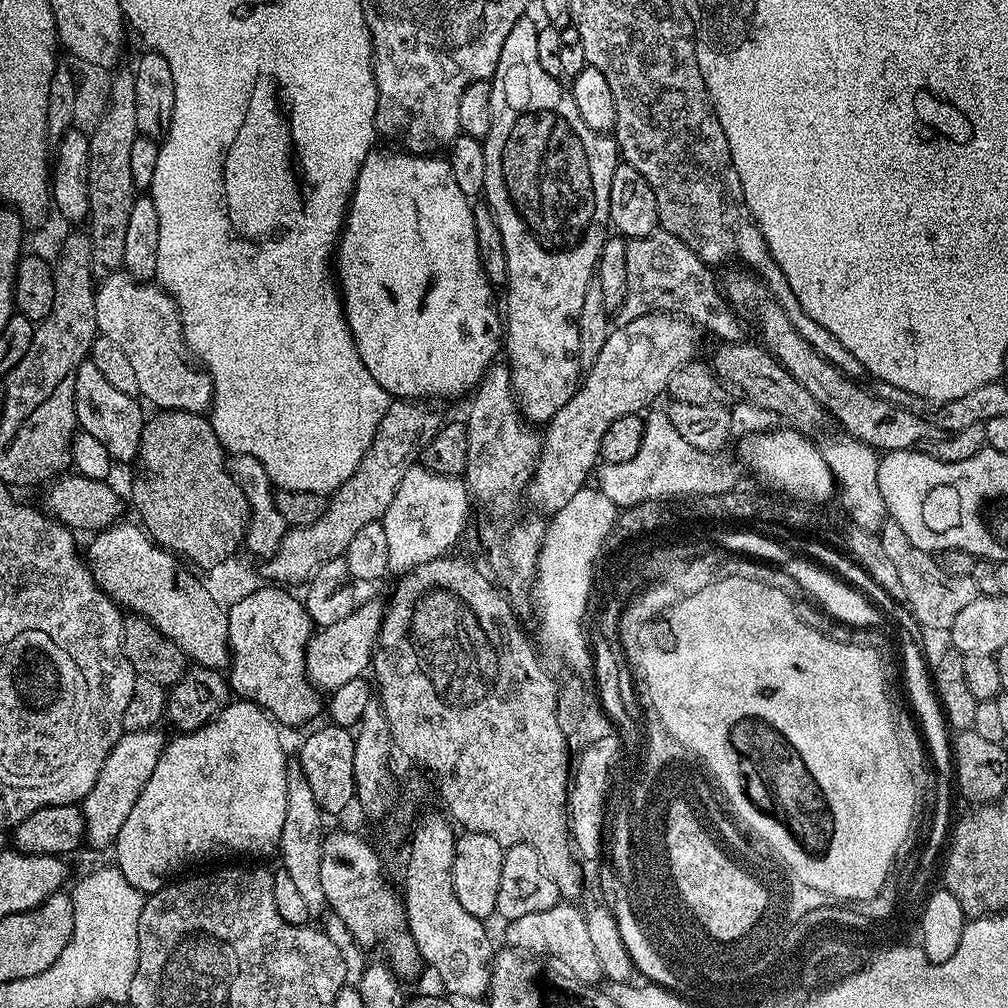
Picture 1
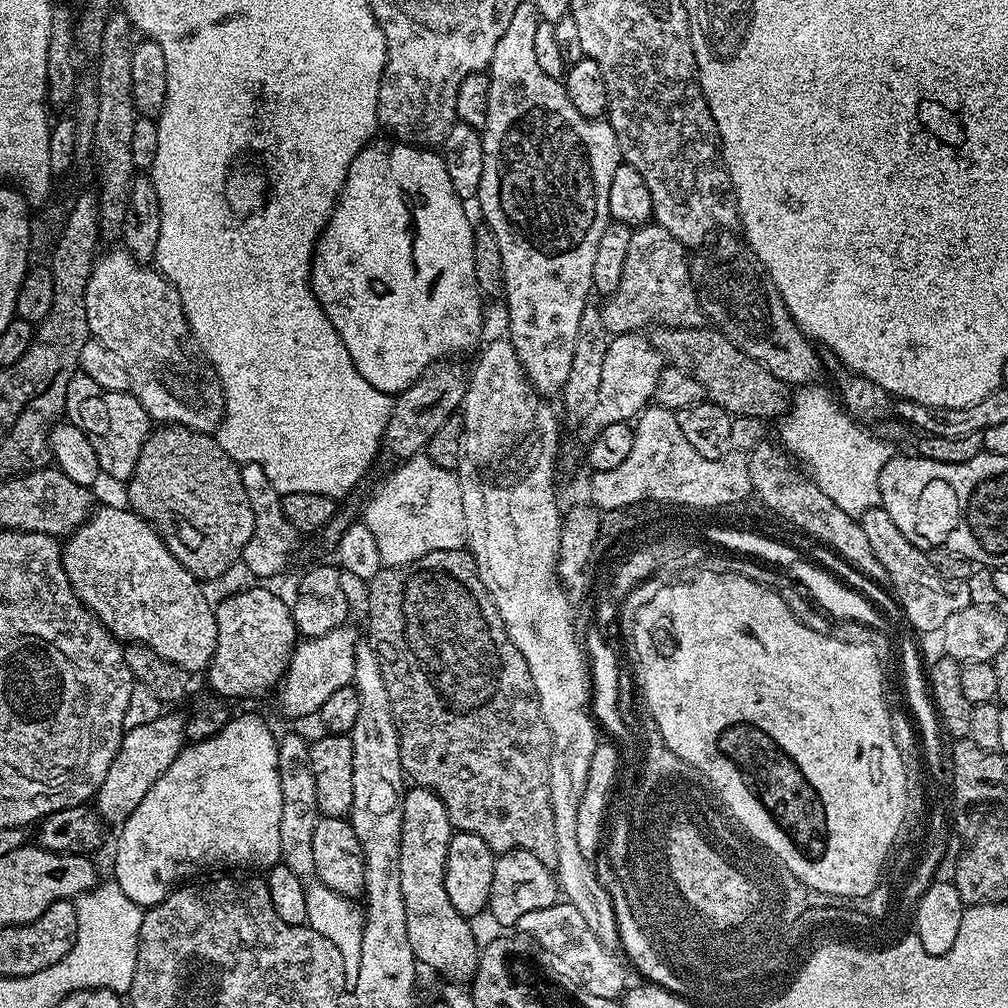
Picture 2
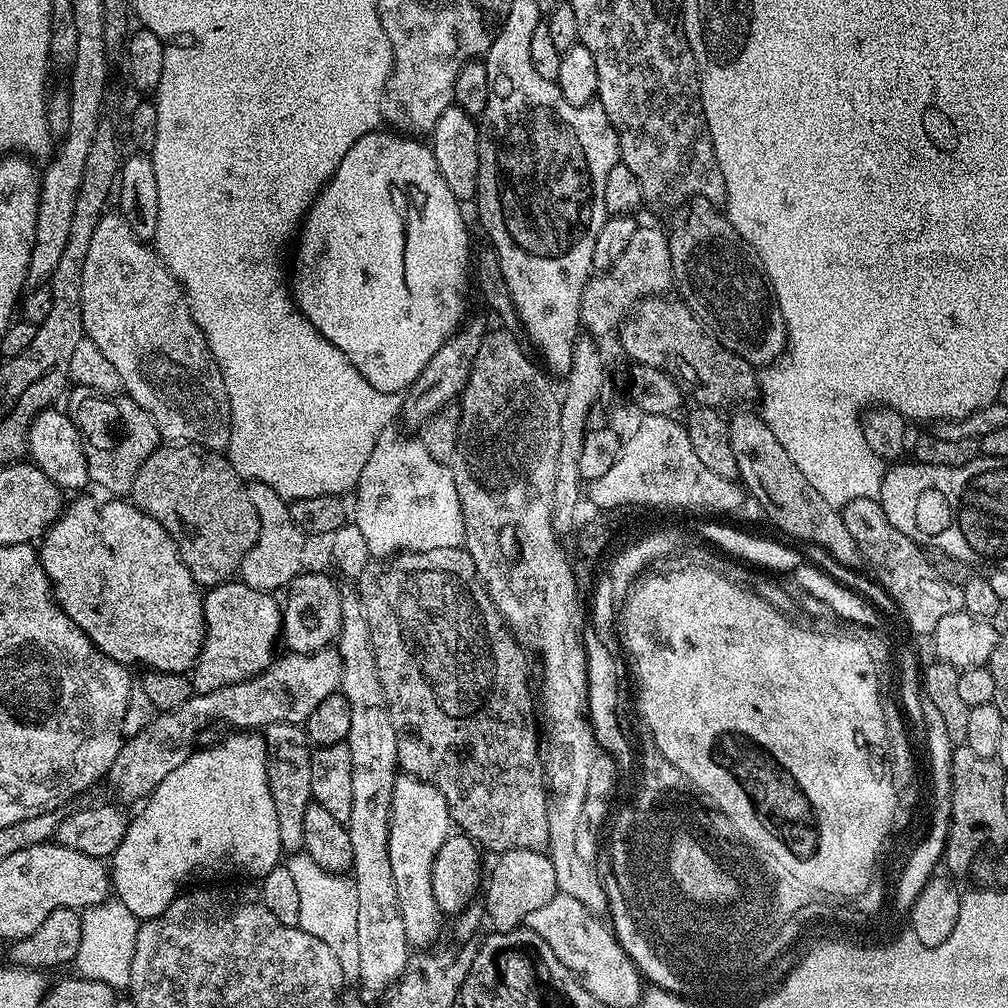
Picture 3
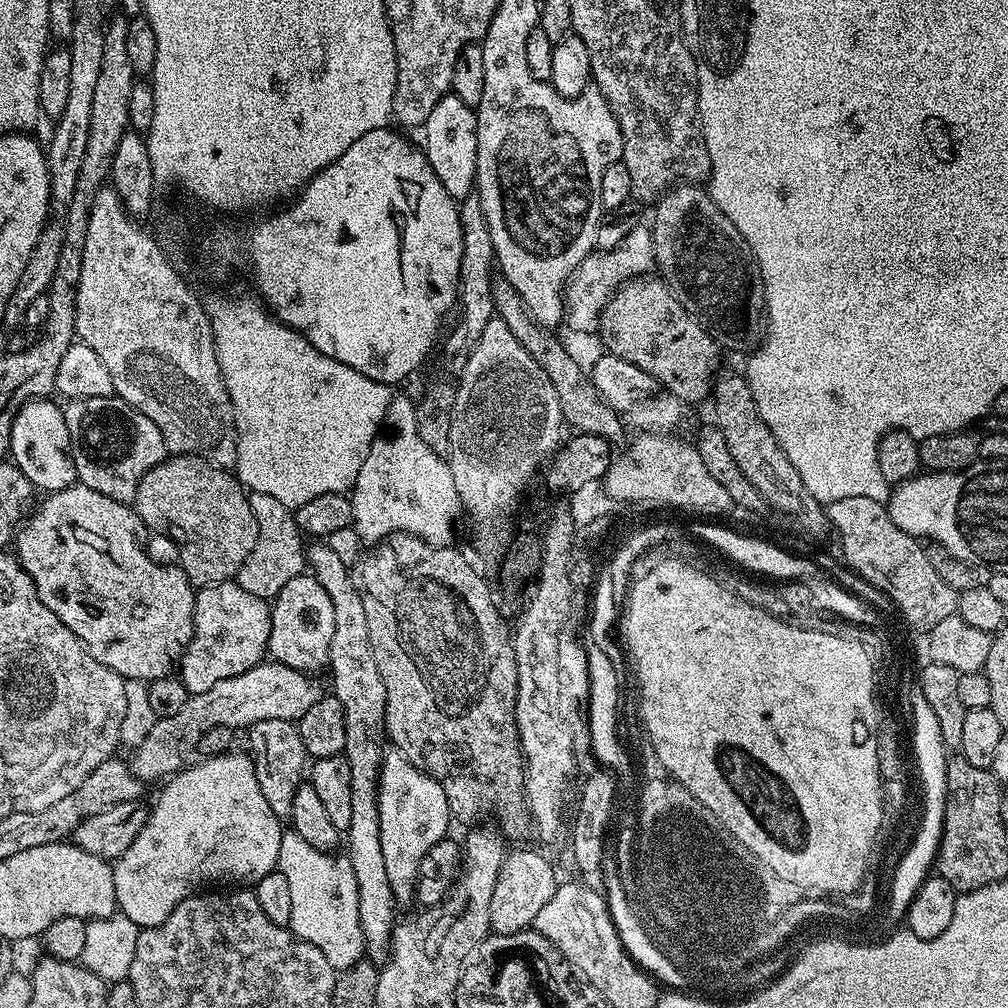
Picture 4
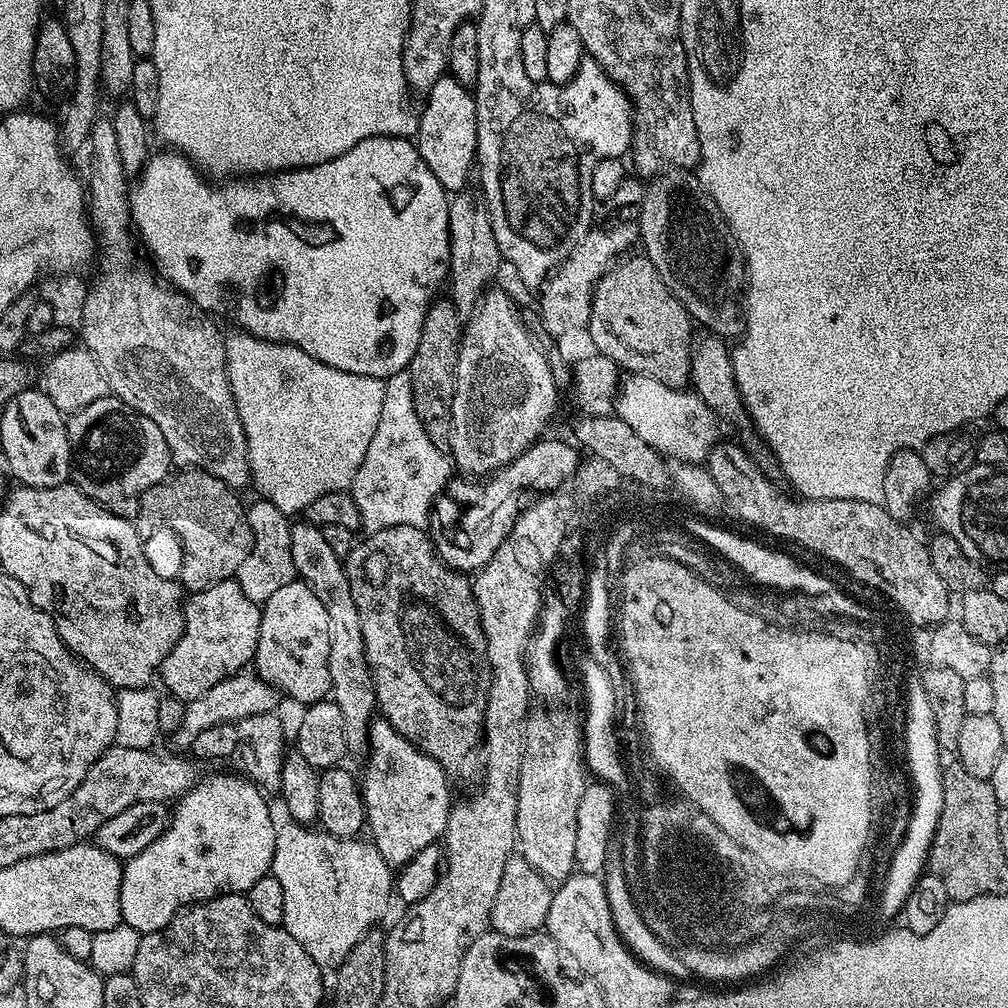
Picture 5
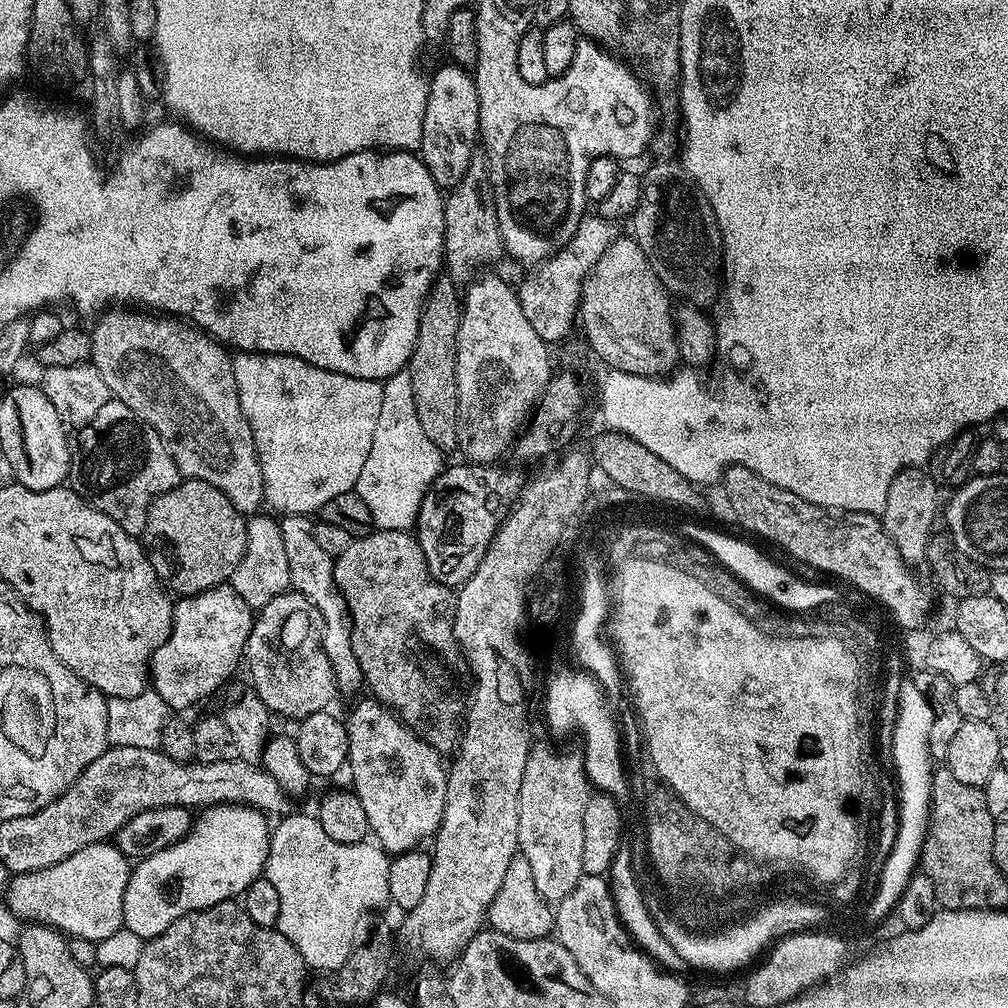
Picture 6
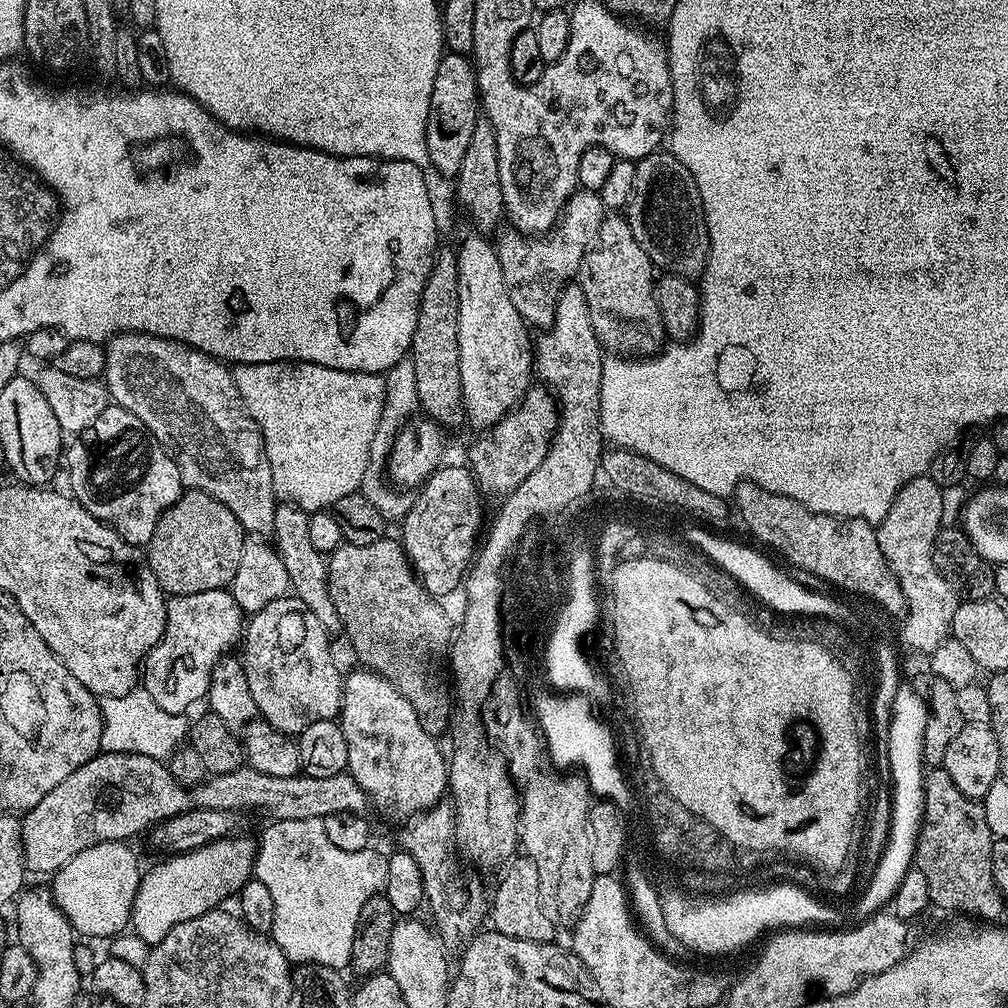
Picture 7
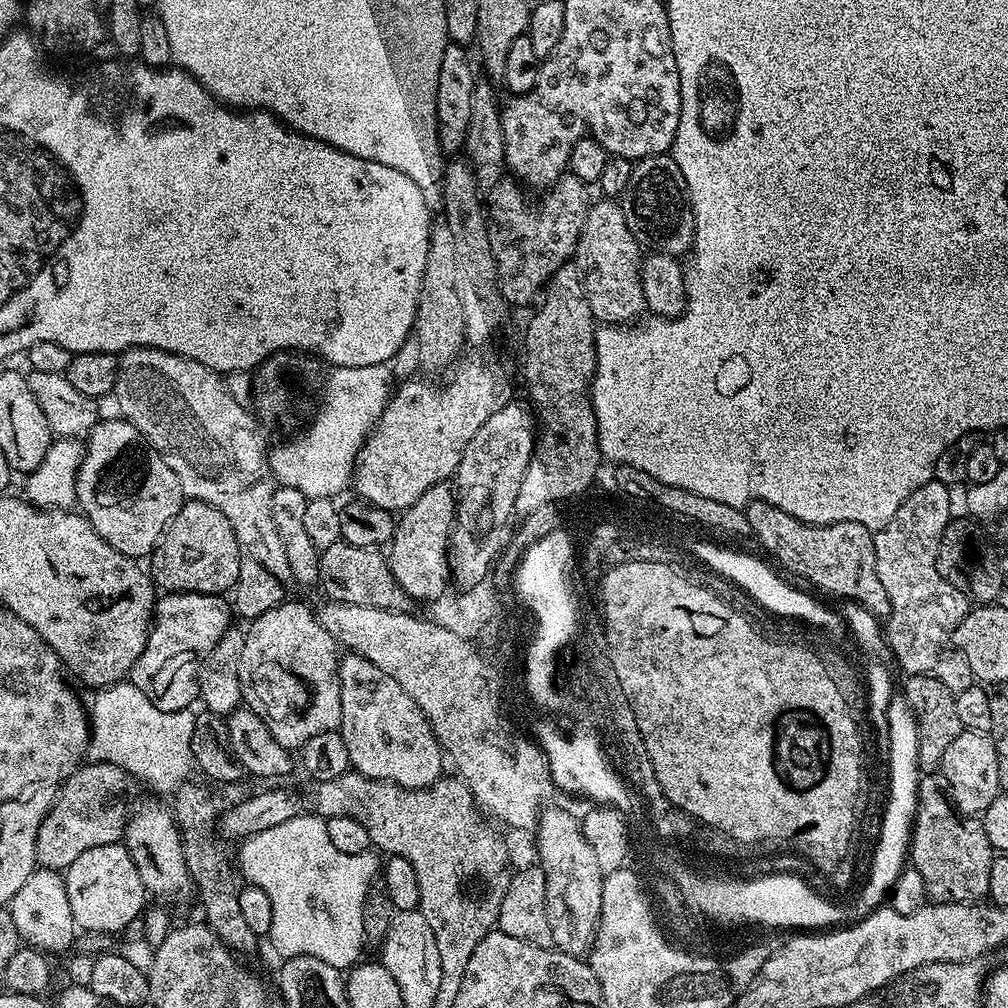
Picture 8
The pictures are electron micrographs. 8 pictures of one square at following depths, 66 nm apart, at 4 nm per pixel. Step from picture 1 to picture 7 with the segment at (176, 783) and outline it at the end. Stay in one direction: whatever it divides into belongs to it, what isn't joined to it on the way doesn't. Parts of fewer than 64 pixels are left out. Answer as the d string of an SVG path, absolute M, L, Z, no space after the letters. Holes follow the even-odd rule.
M234 834L223 840L211 840L189 852L169 855L168 862L149 872L147 869L141 875L138 894L134 894L131 931L149 946L160 944L178 922L198 918L198 914L221 907L227 896L235 897L242 885L253 879L257 847L255 839L247 840L244 834Z

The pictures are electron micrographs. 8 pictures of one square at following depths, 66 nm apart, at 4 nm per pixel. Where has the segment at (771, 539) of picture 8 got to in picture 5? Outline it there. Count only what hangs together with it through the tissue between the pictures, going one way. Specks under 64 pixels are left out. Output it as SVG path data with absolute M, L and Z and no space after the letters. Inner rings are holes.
M717 442L708 453L706 467L721 491L727 511L732 511L738 519L837 564L860 584L877 588L893 600L899 615L909 625L937 626L949 619L950 593L934 571L925 541L911 536L904 529L907 527L896 521L883 504L787 496L760 474L759 468L736 444Z

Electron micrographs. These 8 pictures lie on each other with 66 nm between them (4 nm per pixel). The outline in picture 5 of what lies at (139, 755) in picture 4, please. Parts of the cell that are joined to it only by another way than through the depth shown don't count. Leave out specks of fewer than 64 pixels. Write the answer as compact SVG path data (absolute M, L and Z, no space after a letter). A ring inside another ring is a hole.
M233 674L227 680L218 682L218 686L210 686L210 690L206 690L206 694L202 694L202 698L194 698L185 703L185 716L182 718L181 725L170 735L170 741L176 747L173 749L191 749L194 738L198 738L198 734L202 734L202 730L206 730L210 726L235 724L242 718L261 716L267 712L275 713L277 711L278 693L276 689L255 674L244 675L248 674Z

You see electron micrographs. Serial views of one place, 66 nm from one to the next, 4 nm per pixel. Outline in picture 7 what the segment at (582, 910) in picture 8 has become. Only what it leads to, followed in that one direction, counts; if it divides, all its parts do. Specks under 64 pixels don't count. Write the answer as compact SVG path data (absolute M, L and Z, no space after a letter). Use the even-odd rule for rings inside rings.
M576 772L560 776L539 777L531 781L521 797L521 847L538 869L542 910L552 923L573 925L589 900L595 872L590 853L588 812L592 805L592 789L583 775Z

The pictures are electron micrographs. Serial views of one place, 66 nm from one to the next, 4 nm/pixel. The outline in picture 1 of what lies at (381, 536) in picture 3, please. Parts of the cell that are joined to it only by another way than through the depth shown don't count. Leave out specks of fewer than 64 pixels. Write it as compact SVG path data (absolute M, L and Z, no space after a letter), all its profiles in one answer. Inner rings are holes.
M413 466L406 478L402 478L402 486L398 486L394 502L390 502L382 521L386 546L390 549L389 573L403 574L449 555L468 524L468 504L468 486L463 479L444 477L423 466Z

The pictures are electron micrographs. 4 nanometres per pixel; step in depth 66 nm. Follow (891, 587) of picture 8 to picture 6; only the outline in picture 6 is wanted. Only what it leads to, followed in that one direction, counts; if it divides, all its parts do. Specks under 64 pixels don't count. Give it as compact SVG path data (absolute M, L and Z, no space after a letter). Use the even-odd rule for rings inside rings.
M923 467L904 468L890 482L888 493L886 494L886 506L882 513L884 529L886 534L894 542L894 546L898 546L898 554L902 554L902 558L909 566L916 566L916 563L923 561L928 554L928 538L933 535L932 528L938 524L938 513L942 508L942 500L940 504L940 492L936 479L932 476L931 471L925 470Z

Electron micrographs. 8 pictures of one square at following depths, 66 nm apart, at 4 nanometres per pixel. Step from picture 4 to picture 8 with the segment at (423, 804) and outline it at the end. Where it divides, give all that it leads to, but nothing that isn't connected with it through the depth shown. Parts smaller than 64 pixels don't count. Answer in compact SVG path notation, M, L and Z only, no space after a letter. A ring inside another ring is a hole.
M348 654L339 661L342 714L338 729L350 754L350 765L364 776L388 780L403 788L428 788L441 779L446 757L414 698L365 656Z

